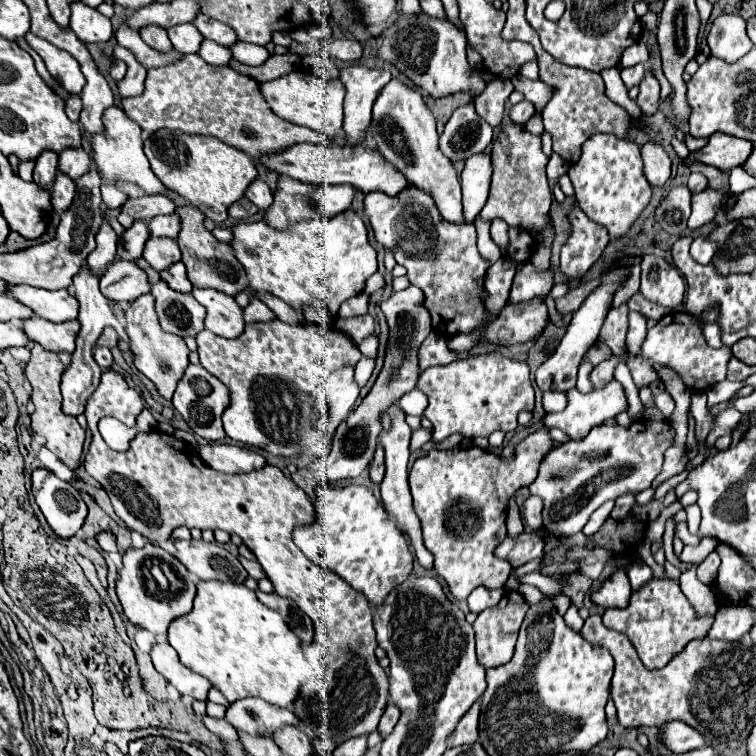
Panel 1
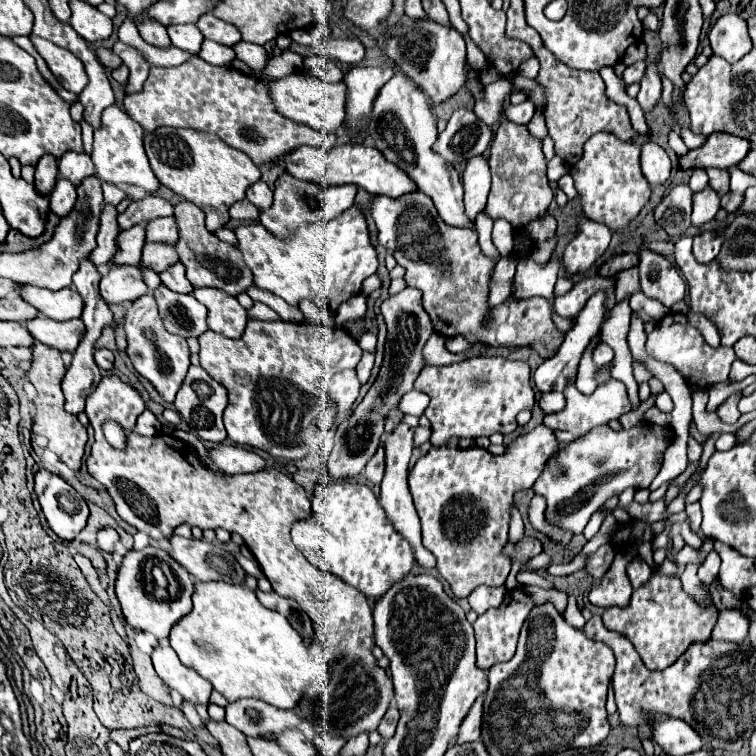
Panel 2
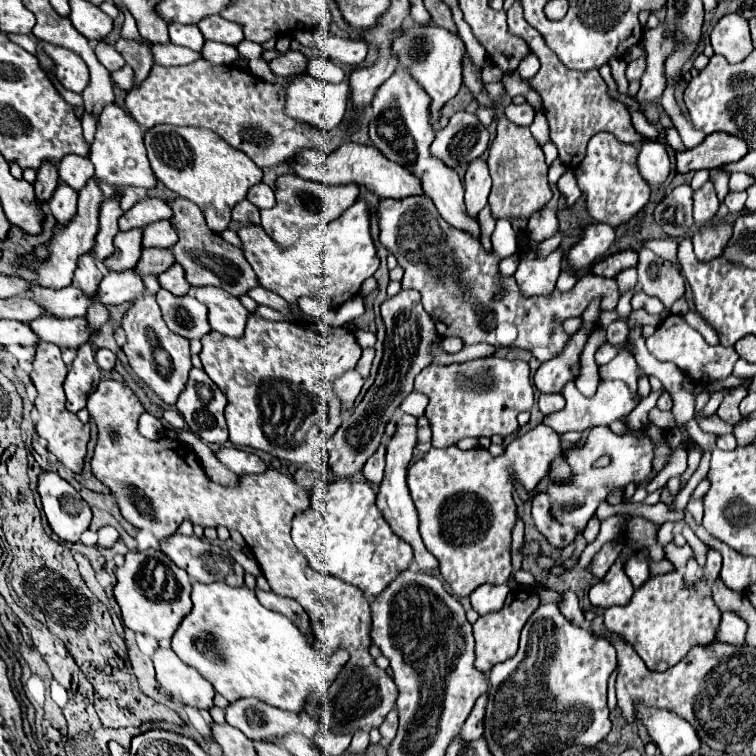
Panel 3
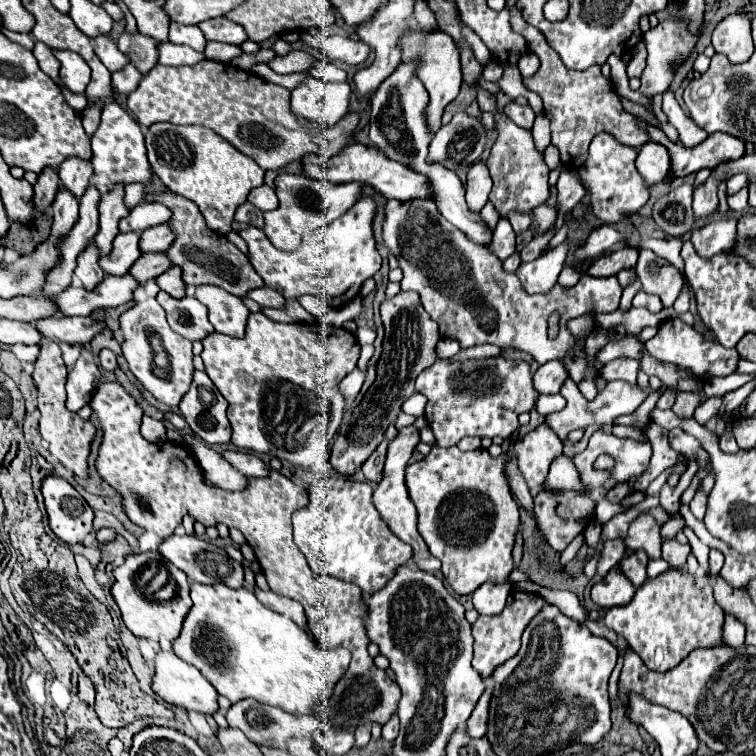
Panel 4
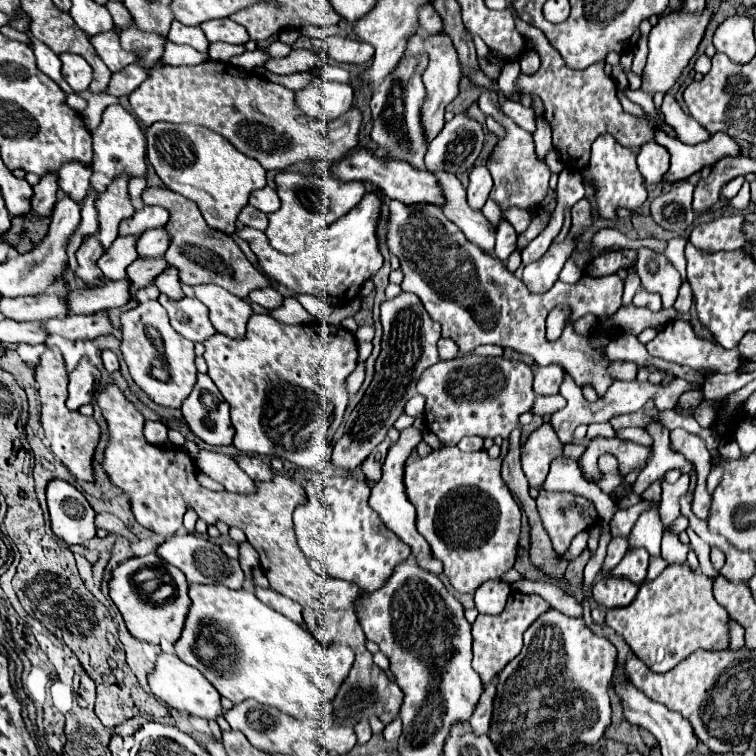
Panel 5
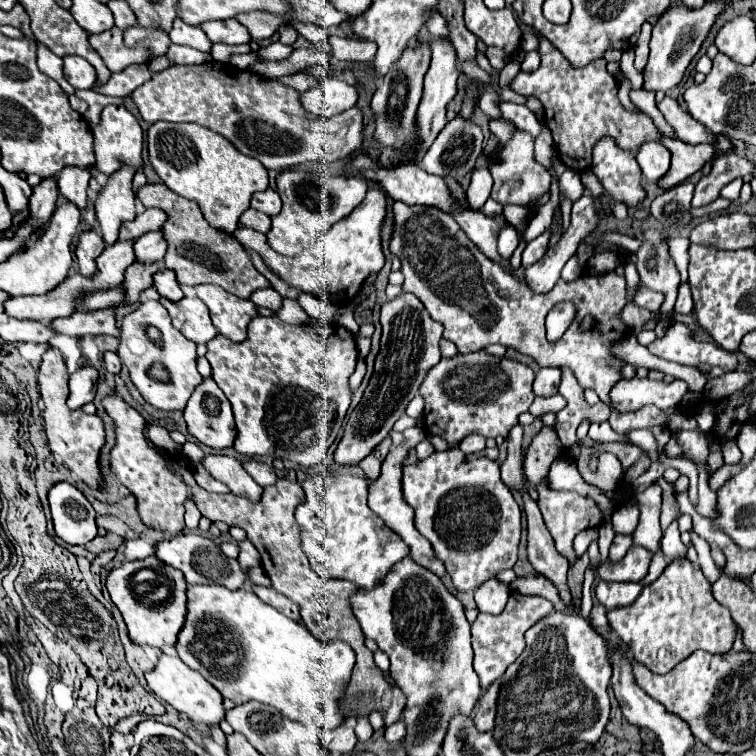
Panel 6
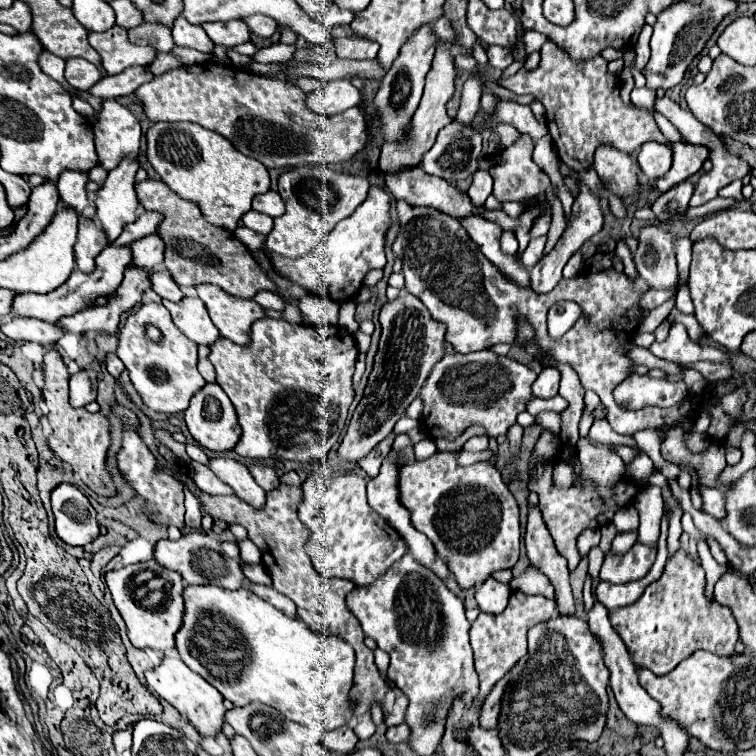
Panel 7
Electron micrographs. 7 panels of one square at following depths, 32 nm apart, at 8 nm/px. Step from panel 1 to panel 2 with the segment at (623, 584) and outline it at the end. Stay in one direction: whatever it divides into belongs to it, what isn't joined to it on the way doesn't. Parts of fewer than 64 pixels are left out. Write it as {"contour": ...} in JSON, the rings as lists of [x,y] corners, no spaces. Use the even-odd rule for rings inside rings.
{"contour":[[[627,548],[618,552],[596,588],[590,590],[590,602],[602,608],[608,606],[628,606],[632,596],[632,586],[626,573],[626,566],[636,556],[634,548]]]}

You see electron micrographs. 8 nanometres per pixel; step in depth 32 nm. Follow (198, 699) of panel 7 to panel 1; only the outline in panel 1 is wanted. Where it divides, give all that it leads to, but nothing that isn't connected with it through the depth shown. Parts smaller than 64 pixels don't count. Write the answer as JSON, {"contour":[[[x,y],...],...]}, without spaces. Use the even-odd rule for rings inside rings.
{"contour":[[[156,642],[154,648],[152,648],[152,662],[154,662],[154,668],[180,692],[180,694],[186,694],[190,698],[200,698],[200,700],[206,700],[206,694],[210,690],[210,682],[188,670],[186,666],[182,666],[182,662],[178,660],[178,654],[176,650],[168,644],[168,642]]]}

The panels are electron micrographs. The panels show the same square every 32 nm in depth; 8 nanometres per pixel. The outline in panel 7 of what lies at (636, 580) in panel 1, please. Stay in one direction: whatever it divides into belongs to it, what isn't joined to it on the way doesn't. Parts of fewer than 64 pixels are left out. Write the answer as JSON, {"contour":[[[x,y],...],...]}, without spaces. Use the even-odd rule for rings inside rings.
{"contour":[[[634,544],[624,556],[608,554],[600,568],[600,580],[606,582],[634,582],[648,574],[656,558],[656,548]]]}

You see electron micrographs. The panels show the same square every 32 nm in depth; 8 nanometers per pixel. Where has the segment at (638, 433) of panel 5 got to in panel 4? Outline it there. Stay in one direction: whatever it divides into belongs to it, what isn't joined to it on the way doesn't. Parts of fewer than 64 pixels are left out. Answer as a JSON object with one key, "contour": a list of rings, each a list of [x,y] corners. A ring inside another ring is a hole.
{"contour":[[[612,425],[612,433],[620,438],[634,438],[634,440],[648,440],[645,432],[642,429],[638,429],[632,426],[626,427],[622,425]]]}

